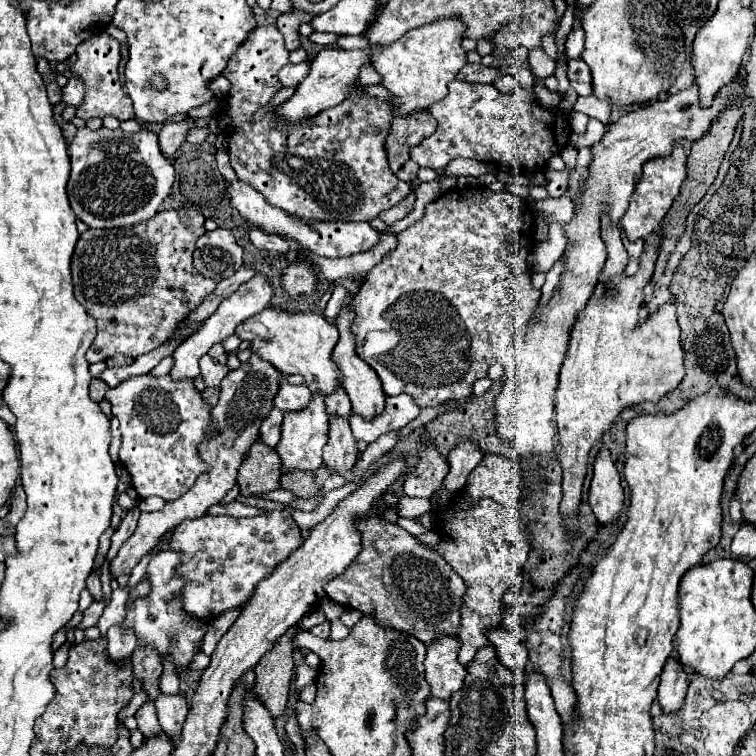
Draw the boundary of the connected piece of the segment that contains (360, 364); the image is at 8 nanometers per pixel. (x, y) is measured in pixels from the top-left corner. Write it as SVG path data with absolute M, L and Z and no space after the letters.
M349 298L349 304L345 304L335 320L335 326L339 328L339 342L333 350L333 360L335 364L339 366L339 372L341 372L341 382L343 382L343 388L347 390L349 398L351 398L351 404L353 404L353 410L359 412L361 416L377 416L379 412L383 412L385 408L385 392L381 390L381 380L379 376L375 376L375 370L371 370L355 352L355 336L351 332L351 324L355 320L355 312L351 310L351 298Z

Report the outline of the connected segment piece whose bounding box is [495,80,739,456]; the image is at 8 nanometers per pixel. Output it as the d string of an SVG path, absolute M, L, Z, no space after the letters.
M737 80L727 84L717 94L715 104L709 108L701 108L695 86L677 92L665 100L651 102L645 108L627 112L621 118L613 120L605 130L601 142L591 146L591 162L587 166L587 176L583 178L583 188L577 200L579 204L575 206L573 220L563 224L567 248L563 252L565 270L561 274L561 282L553 290L551 300L545 306L537 306L533 310L537 322L529 322L523 330L515 348L513 370L509 370L507 376L507 386L495 400L497 432L505 442L513 442L517 454L551 456L557 446L557 430L553 426L557 374L567 352L575 316L587 304L595 286L601 282L601 270L607 260L607 246L601 238L601 216L607 214L611 224L617 226L641 176L641 166L651 158L667 156L673 144L681 138L699 140L699 136L707 132L707 124L711 124L711 120L719 116L719 108L727 104L727 94L735 86L739 86Z

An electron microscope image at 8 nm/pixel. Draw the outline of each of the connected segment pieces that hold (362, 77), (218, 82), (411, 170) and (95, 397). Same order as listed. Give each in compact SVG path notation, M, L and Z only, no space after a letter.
M363 66L361 74L359 74L359 82L365 84L381 84L381 76L375 72L373 66Z
M223 75L215 78L209 85L209 90L215 94L215 96L223 96L227 94L231 88L231 83Z
M407 160L407 164L397 172L397 178L405 180L405 182L411 182L411 180L417 178L417 170L419 170L419 164L413 162L413 160Z
M93 378L93 380L91 380L91 400L93 400L93 402L99 404L99 402L105 398L105 392L107 392L107 390L109 390L109 386L103 384L99 378Z

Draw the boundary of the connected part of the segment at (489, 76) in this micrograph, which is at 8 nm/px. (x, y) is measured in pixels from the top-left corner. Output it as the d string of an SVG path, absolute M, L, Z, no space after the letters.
M465 64L457 76L457 80L465 82L493 82L499 76L497 68L487 68L483 64Z

